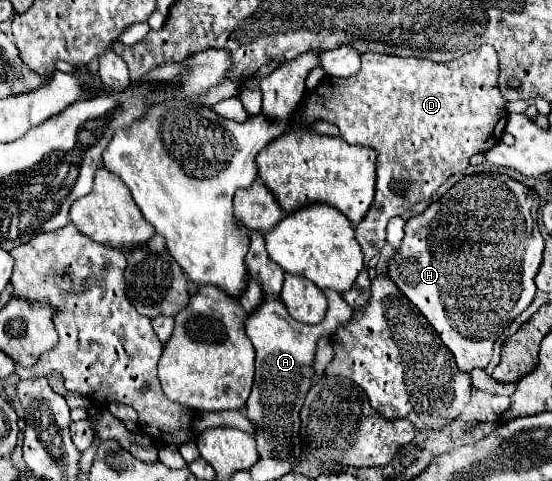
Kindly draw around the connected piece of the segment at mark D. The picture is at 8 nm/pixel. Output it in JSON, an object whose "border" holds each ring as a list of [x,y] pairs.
{"border":[[[480,46],[480,48],[476,48],[476,50],[468,52],[468,54],[464,54],[464,56],[456,58],[456,60],[452,60],[452,62],[440,62],[440,64],[438,64],[438,62],[432,62],[432,60],[416,60],[416,58],[400,58],[400,56],[390,56],[390,54],[366,52],[366,54],[362,54],[362,68],[358,70],[358,74],[354,74],[354,76],[350,76],[350,78],[332,78],[332,76],[326,76],[314,92],[308,92],[308,94],[306,94],[306,104],[304,104],[304,108],[300,108],[300,112],[298,112],[298,120],[296,120],[296,124],[298,124],[298,126],[300,126],[300,124],[310,124],[312,120],[328,120],[328,122],[334,122],[334,124],[340,128],[340,136],[342,136],[348,144],[362,144],[362,146],[370,146],[370,148],[374,148],[374,150],[378,152],[376,198],[374,198],[374,202],[372,202],[372,206],[370,206],[370,210],[368,210],[366,218],[356,226],[356,240],[360,242],[362,252],[364,252],[364,270],[358,274],[354,288],[352,288],[350,292],[342,294],[342,298],[344,298],[344,300],[346,300],[354,310],[360,310],[360,308],[366,304],[366,300],[370,298],[368,260],[372,260],[372,258],[382,250],[382,246],[384,246],[384,242],[382,242],[382,240],[386,238],[386,224],[388,224],[388,220],[390,220],[390,218],[394,218],[394,216],[404,214],[404,212],[406,212],[406,210],[410,210],[416,202],[430,200],[430,194],[432,194],[432,192],[434,192],[434,190],[436,190],[436,188],[438,188],[446,178],[450,178],[452,174],[462,172],[462,170],[466,170],[466,168],[468,168],[468,160],[470,160],[470,156],[472,156],[472,154],[476,154],[476,152],[488,152],[494,144],[498,144],[498,142],[500,142],[500,136],[502,136],[504,126],[506,126],[506,110],[502,108],[504,98],[502,98],[500,90],[496,88],[496,84],[498,84],[498,56],[496,56],[494,48],[490,48],[490,46]]]}

